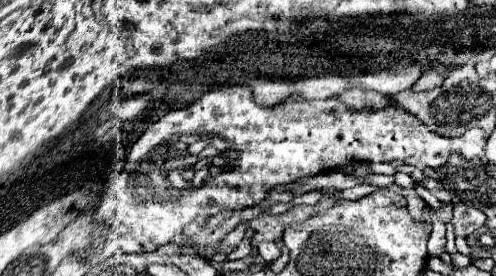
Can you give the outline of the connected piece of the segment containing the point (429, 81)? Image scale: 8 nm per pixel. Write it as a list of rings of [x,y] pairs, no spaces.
[[[430,70],[414,84],[414,90],[432,90],[432,88],[436,88],[440,84],[442,84],[442,78],[438,78],[438,74]]]

